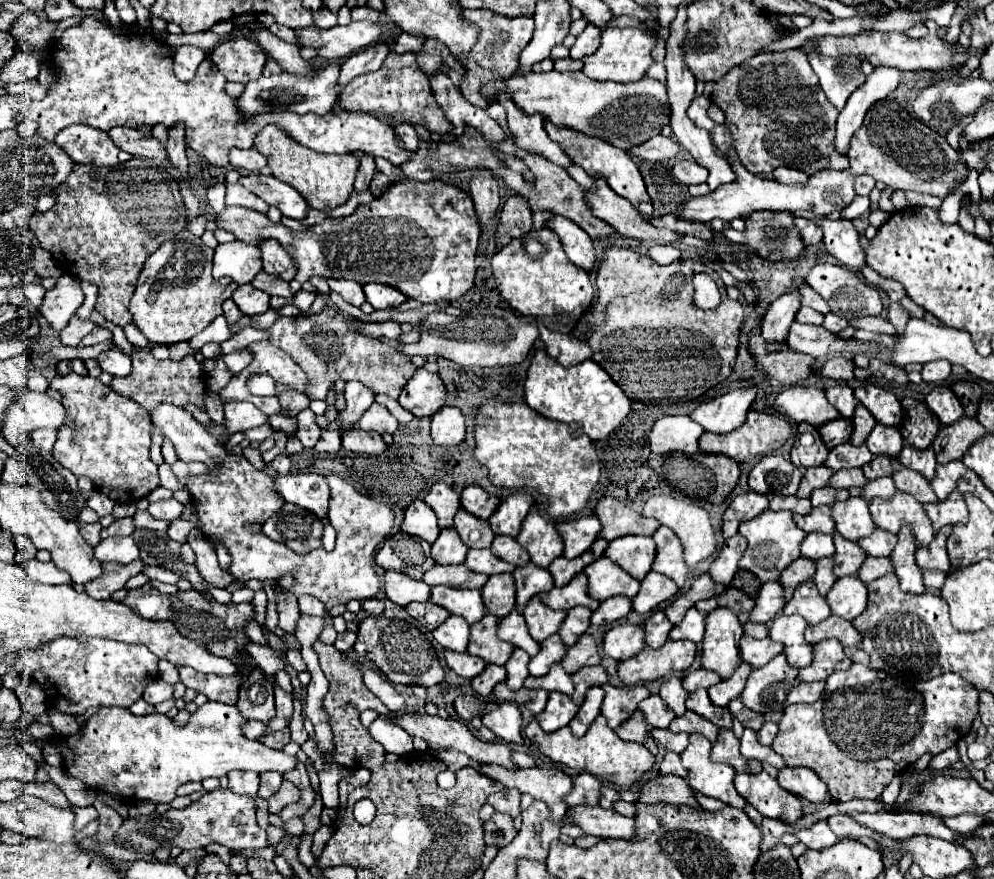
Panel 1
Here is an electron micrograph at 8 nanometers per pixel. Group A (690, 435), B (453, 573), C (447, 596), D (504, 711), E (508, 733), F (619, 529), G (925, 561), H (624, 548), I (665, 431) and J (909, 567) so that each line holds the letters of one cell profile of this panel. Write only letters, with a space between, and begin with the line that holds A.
A I
B
C
D E
F
G
H
J

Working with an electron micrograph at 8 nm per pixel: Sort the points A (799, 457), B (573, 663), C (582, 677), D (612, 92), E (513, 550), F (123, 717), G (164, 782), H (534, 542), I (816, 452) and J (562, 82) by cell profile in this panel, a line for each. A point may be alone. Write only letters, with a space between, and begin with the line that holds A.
A I
B
C
D J
E
F G
H

